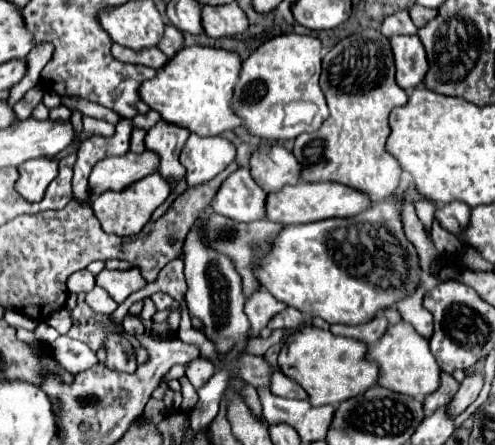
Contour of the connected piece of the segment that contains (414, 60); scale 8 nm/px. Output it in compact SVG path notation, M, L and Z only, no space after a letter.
M393 36L391 46L397 66L397 84L403 90L419 86L427 74L427 54L419 36Z

